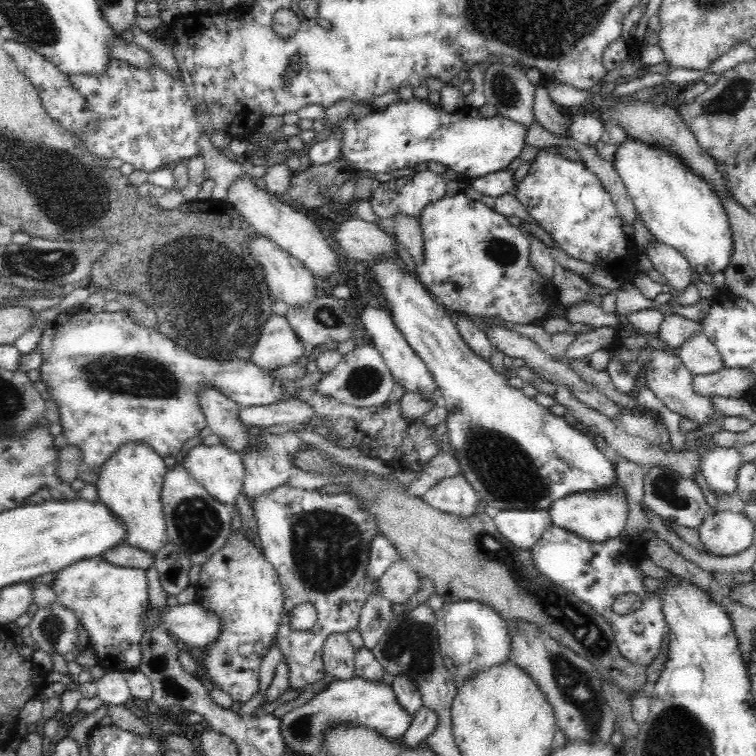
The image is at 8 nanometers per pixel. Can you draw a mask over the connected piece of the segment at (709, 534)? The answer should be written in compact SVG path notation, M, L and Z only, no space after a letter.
M706 513L697 529L710 555L734 556L753 545L755 526L743 513Z

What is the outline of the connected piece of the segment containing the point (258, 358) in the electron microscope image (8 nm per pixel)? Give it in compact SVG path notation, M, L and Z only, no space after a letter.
M270 316L258 346L251 352L250 360L262 369L282 368L296 364L309 347L304 344L285 316Z

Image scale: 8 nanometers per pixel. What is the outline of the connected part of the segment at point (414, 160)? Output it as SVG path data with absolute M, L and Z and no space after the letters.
M412 100L408 104L396 102L384 108L372 110L372 112L359 121L342 119L338 131L343 135L341 142L342 161L361 175L373 176L382 172L402 170L402 168L415 168L418 164L438 162L448 166L449 170L466 175L472 179L486 176L487 174L506 170L515 158L521 155L525 145L526 128L508 117L498 116L484 118L478 109L465 106L462 110L448 114L439 106L432 106L428 102Z

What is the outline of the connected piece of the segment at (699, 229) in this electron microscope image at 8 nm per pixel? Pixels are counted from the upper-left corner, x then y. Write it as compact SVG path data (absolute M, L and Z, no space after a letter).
M634 138L619 144L613 160L638 216L658 243L682 254L692 272L724 272L733 251L733 237L725 208L706 180L690 171L672 152Z

